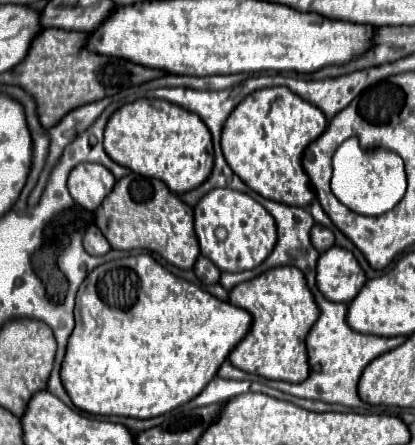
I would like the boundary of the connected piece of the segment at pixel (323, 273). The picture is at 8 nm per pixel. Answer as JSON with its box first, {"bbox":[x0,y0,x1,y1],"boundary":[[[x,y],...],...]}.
{"bbox":[316,246,366,302],"boundary":[[[340,246],[322,252],[316,266],[316,286],[326,300],[352,302],[356,292],[364,286],[366,276],[352,252]]]}

